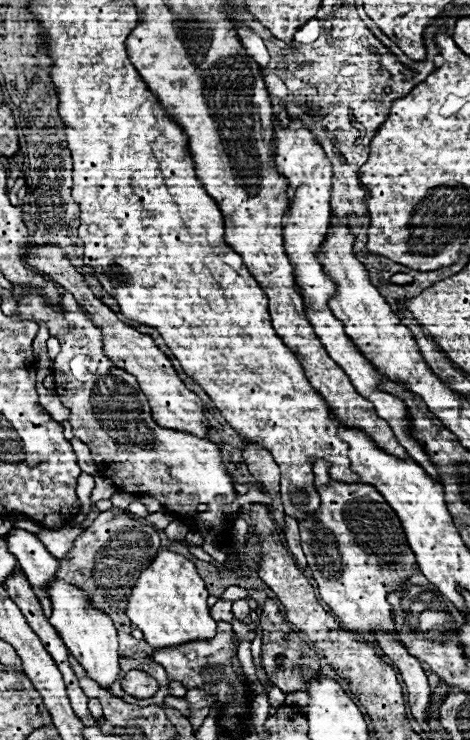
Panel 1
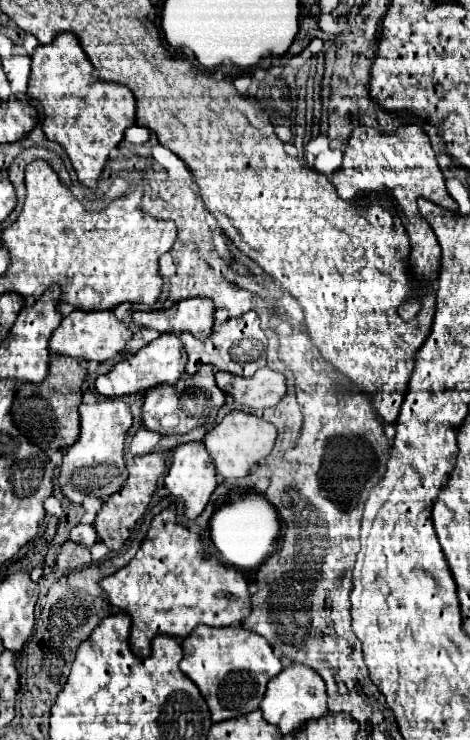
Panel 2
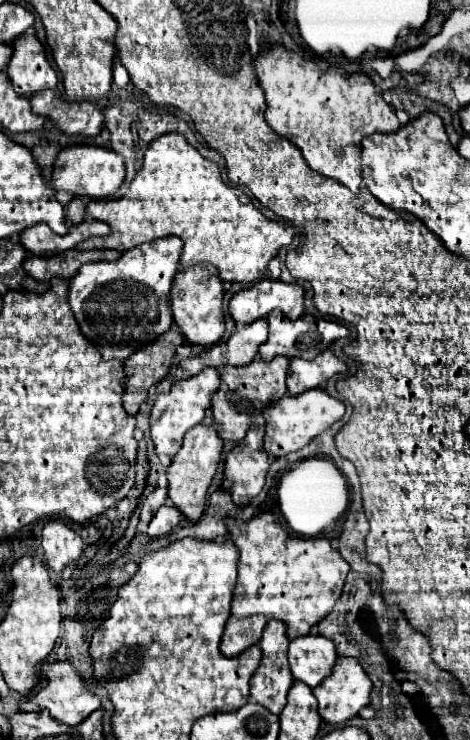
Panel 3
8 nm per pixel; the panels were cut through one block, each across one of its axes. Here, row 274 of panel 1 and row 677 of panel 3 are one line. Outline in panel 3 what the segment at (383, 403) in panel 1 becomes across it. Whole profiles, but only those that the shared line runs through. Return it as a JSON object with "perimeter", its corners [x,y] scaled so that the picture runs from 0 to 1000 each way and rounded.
{"perimeter":[[[655,857],[617,868],[613,892],[626,916],[672,930],[689,916],[698,916],[698,911],[706,911],[719,884],[706,865]]]}

